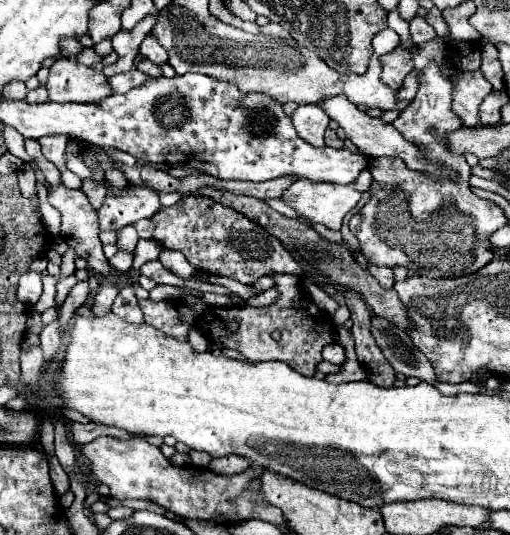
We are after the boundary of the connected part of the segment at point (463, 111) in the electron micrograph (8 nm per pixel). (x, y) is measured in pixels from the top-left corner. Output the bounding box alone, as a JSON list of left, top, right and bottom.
[452,70,492,128]

